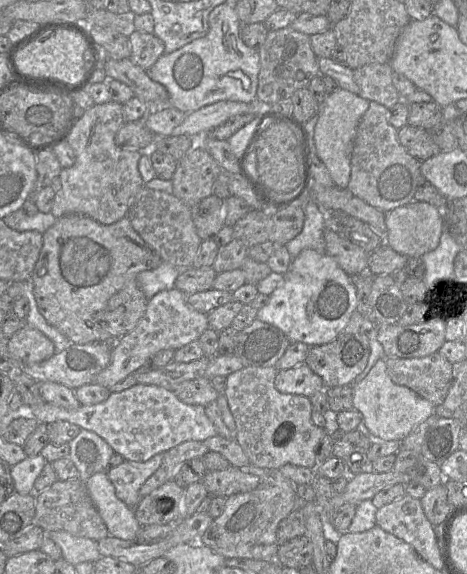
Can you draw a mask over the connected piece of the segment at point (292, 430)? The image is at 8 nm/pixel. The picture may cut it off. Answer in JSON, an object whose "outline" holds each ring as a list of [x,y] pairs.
{"outline":[[[247,366],[226,377],[224,395],[236,425],[235,441],[240,445],[250,464],[270,470],[279,470],[286,464],[307,467],[316,471],[315,446],[327,434],[311,418],[313,407],[306,396],[283,394],[275,387],[276,367]]]}

